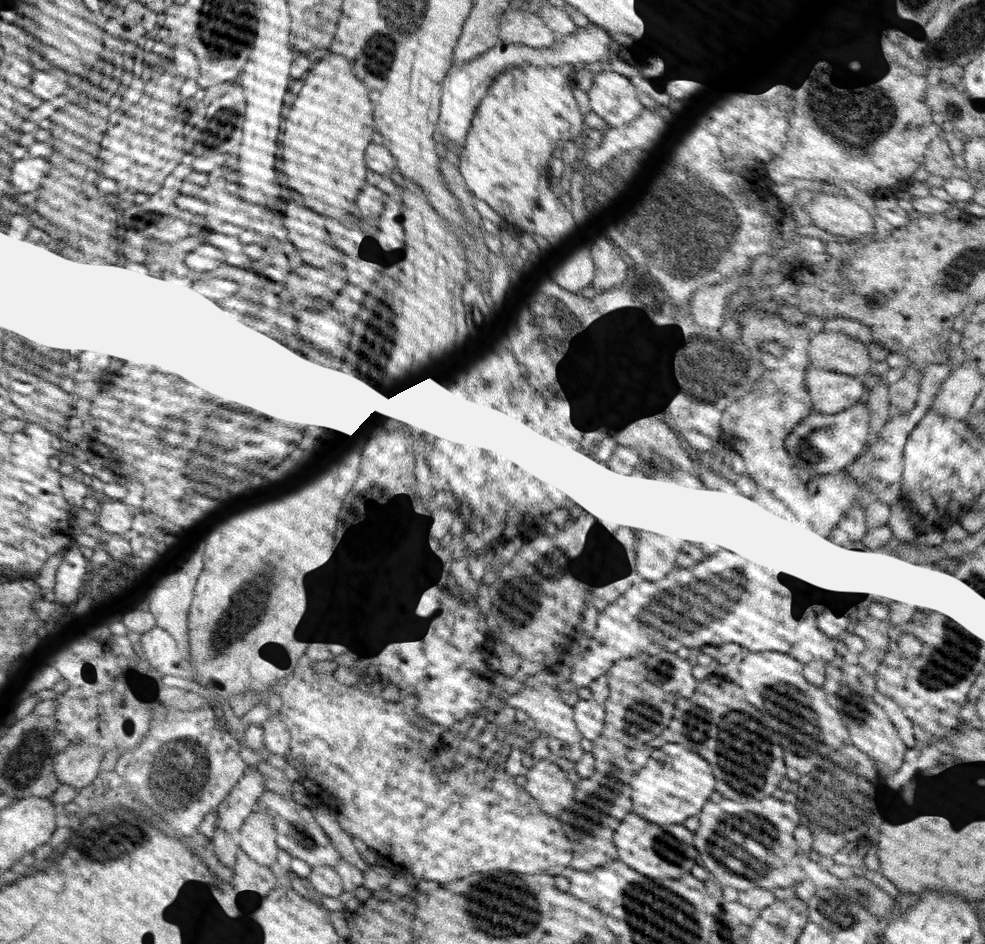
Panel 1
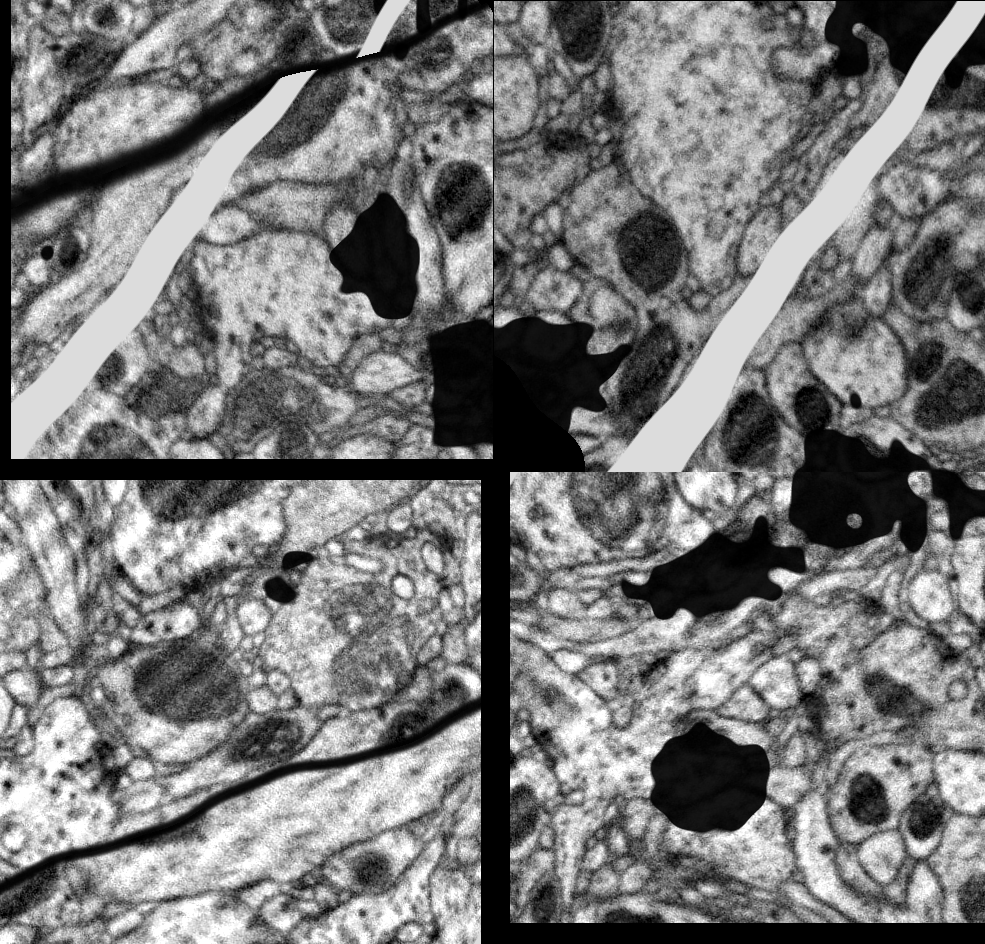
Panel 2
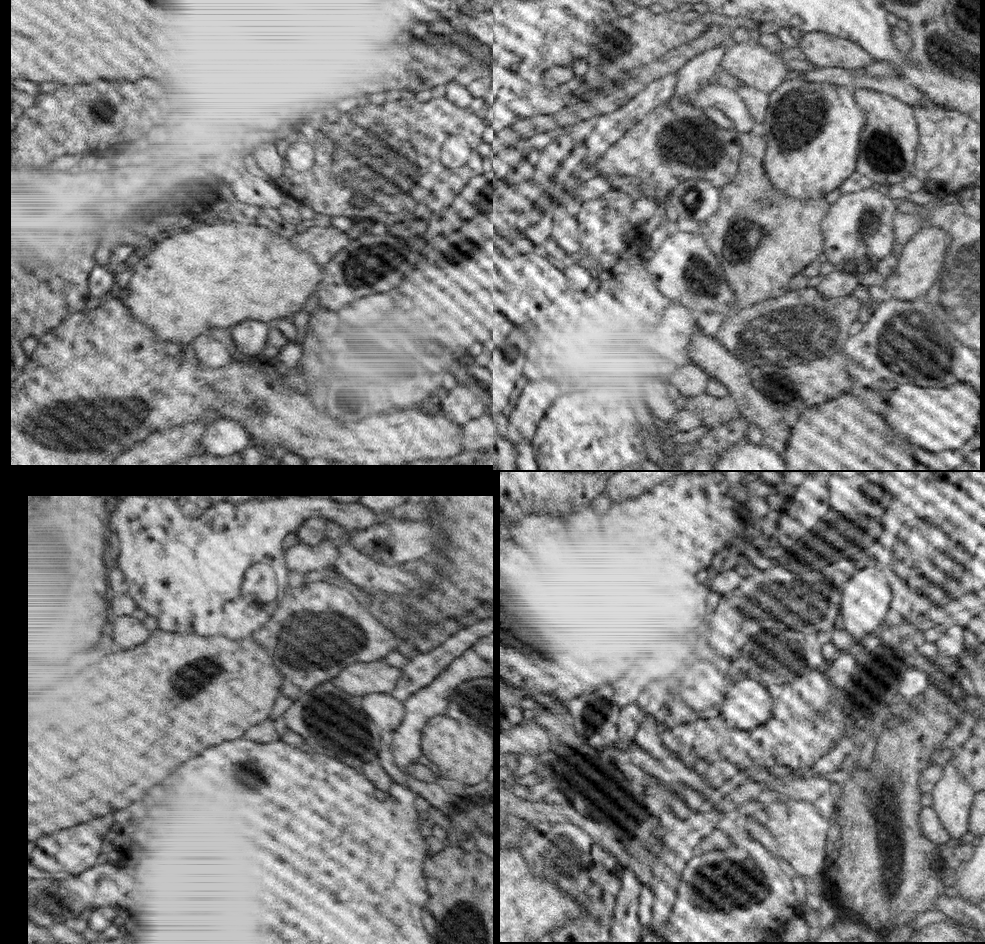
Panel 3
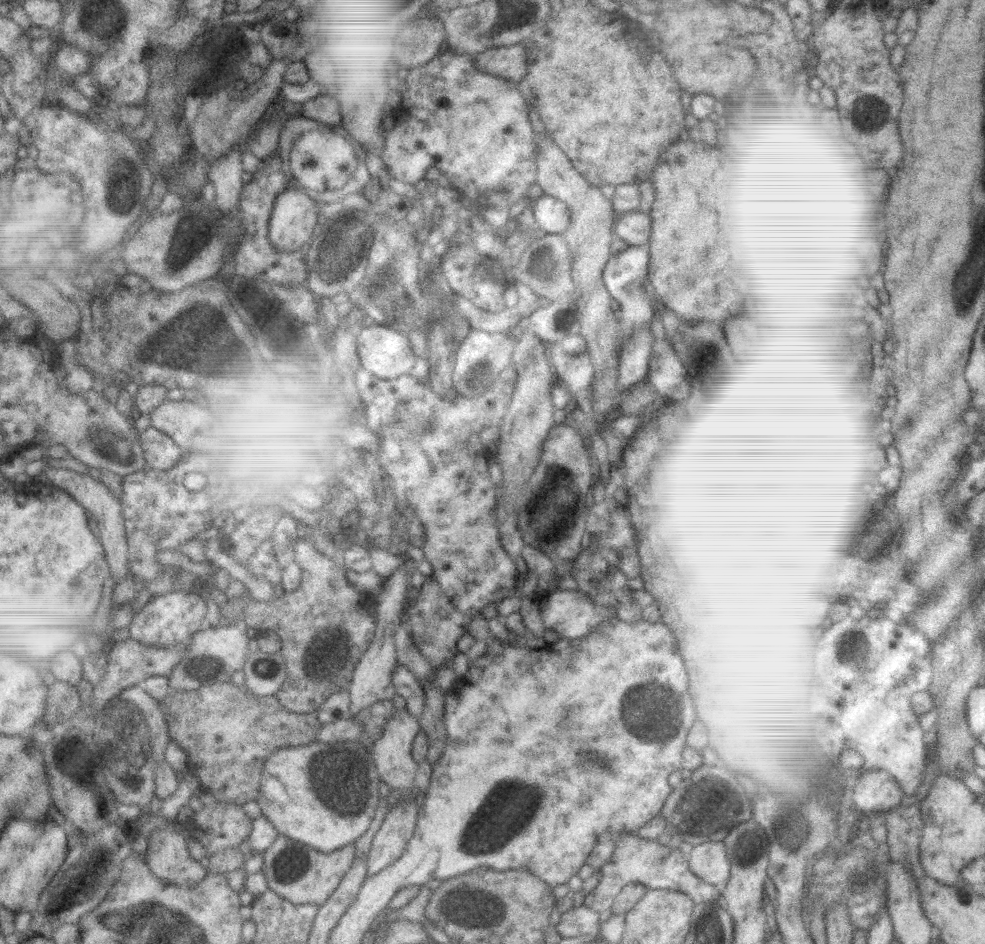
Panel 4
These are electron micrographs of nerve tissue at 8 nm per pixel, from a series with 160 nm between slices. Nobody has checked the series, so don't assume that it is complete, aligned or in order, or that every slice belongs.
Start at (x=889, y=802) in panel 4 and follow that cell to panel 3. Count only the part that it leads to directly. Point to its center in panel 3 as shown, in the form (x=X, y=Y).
(x=302, y=560)

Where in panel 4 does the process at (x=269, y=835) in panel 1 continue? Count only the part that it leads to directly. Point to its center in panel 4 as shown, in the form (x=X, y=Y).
(x=710, y=862)

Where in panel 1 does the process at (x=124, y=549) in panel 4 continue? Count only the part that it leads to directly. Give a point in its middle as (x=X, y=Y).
(x=956, y=394)

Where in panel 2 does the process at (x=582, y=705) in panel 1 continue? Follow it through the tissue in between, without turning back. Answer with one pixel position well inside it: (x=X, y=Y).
(x=874, y=246)

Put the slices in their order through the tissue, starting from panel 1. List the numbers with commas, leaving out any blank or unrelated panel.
1, 2, 3, 4

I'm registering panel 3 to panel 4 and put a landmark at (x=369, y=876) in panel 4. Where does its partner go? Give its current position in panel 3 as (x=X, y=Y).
(x=892, y=73)

